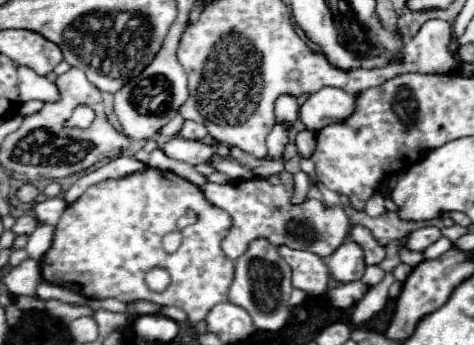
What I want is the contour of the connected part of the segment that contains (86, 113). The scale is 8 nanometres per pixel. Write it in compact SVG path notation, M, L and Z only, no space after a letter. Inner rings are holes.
M77 107L75 113L73 113L73 117L67 121L67 125L85 129L85 127L89 127L93 123L93 119L95 119L95 113L89 107Z

